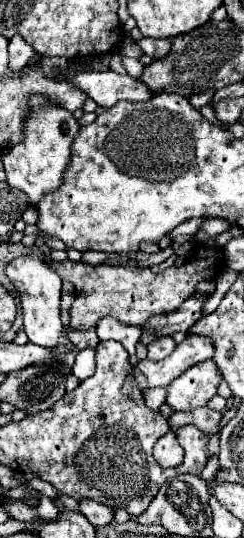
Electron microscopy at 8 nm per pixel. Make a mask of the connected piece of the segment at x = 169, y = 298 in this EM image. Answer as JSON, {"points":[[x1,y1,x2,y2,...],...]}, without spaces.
{"points":[[204,221,196,233,196,255,192,255,190,261,182,263,180,267,168,267,160,273,152,273,146,267,134,265,86,265,70,259,54,263,54,271,62,279,70,279,74,287,80,287,84,291,84,295,76,297,70,309,72,327,86,331,90,327,96,327,96,323,108,315,128,325,144,325,152,315,176,311,188,297,194,295,200,281,212,281,224,269,224,251,214,243,214,239,228,229,228,221]]}

